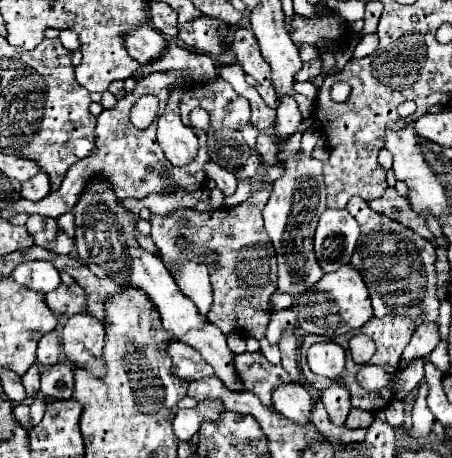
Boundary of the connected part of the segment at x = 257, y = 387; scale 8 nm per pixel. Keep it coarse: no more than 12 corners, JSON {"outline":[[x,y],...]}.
{"outline":[[260,351],[236,355],[244,389],[272,409],[272,391],[292,381]]}

